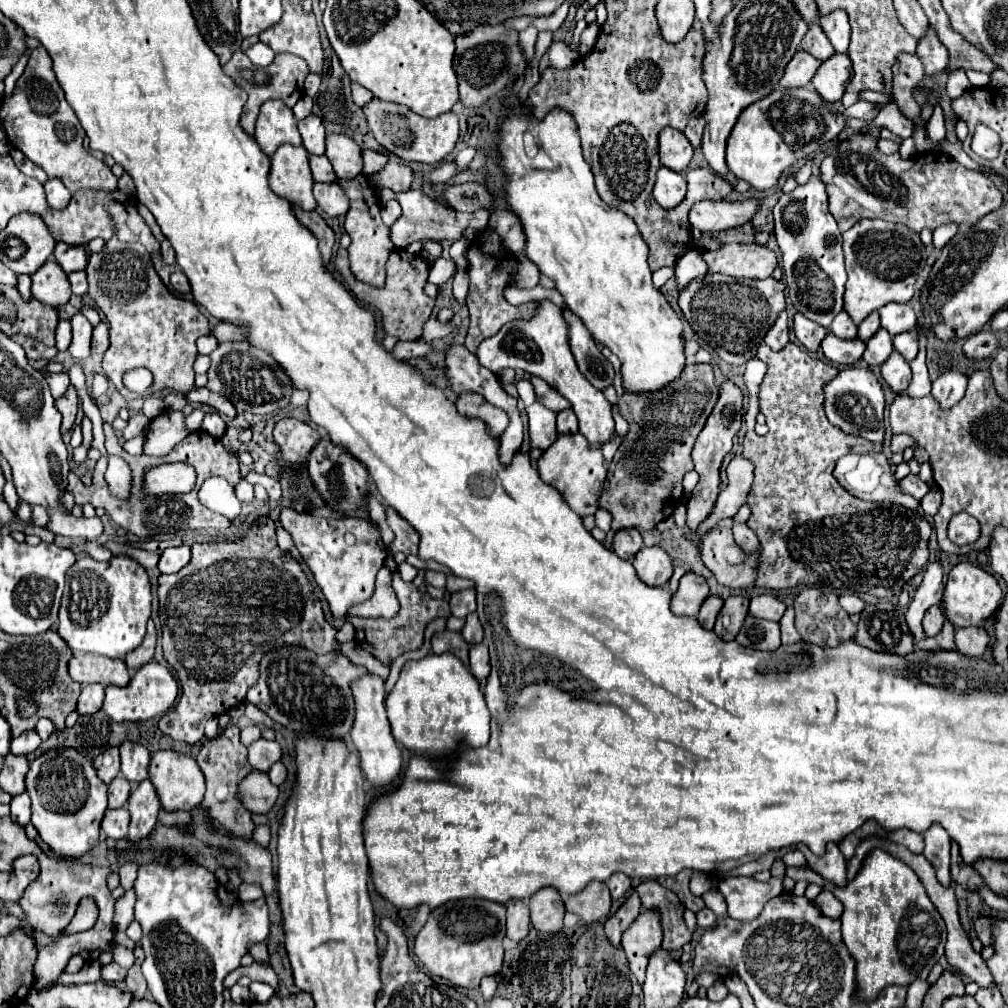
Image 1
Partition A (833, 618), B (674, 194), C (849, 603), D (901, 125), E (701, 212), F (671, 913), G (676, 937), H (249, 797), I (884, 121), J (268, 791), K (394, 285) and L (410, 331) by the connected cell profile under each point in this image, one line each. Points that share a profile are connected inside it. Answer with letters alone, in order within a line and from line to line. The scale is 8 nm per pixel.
A
B
C
D I
E
F G
H J
K L

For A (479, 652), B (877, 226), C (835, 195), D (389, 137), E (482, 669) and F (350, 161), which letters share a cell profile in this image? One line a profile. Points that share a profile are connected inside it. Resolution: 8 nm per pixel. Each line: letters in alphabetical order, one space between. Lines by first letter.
A E
B
C
D
F

